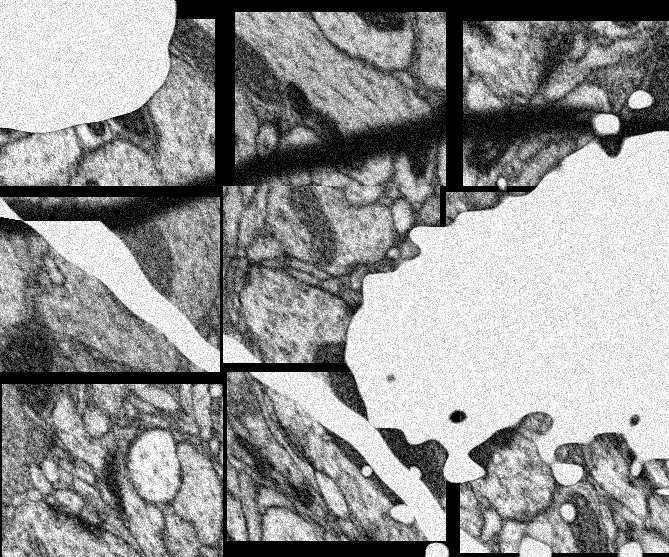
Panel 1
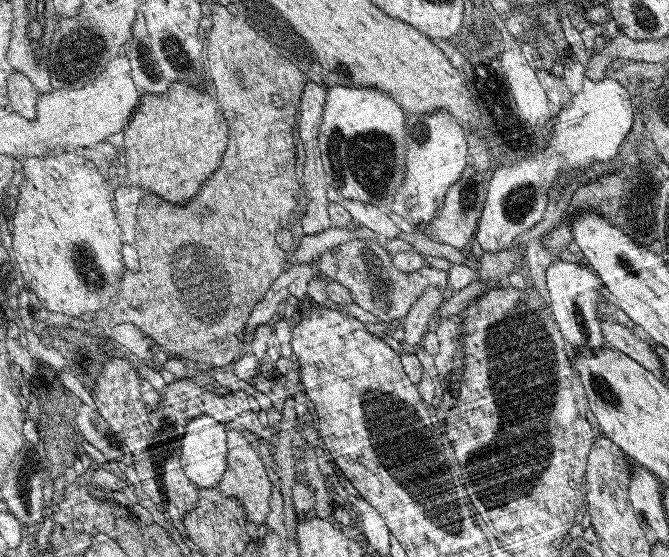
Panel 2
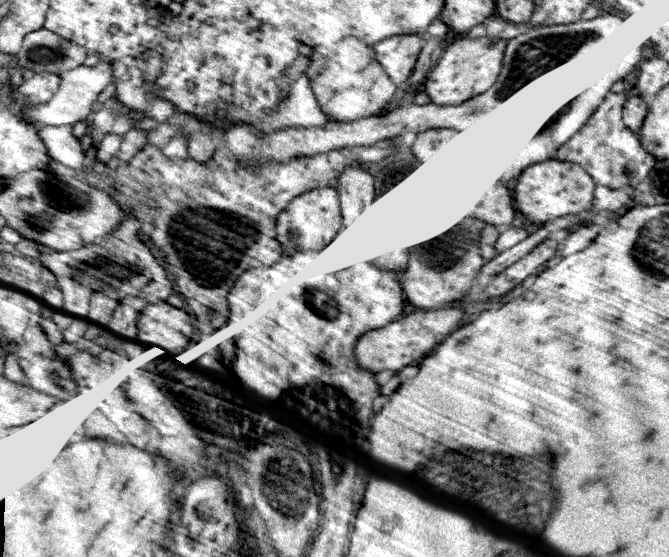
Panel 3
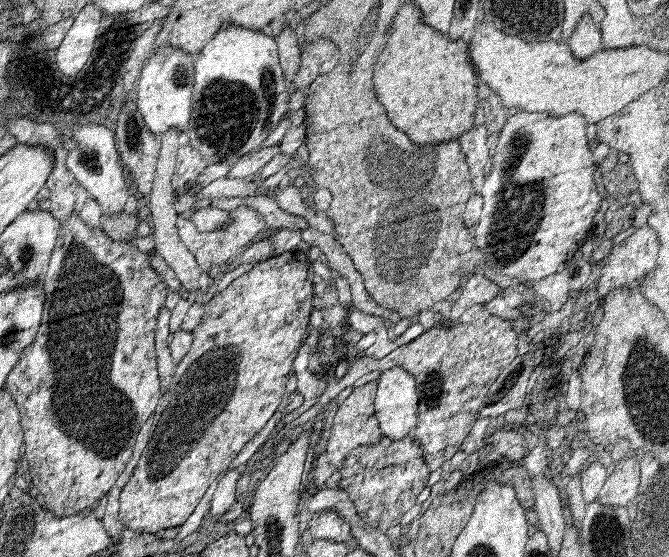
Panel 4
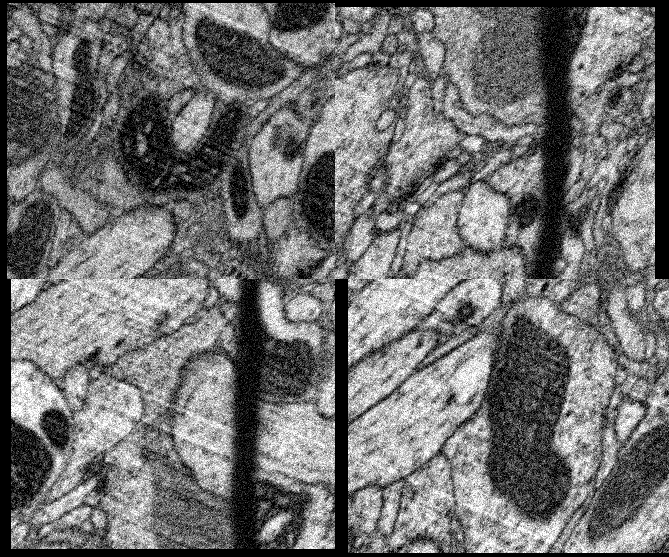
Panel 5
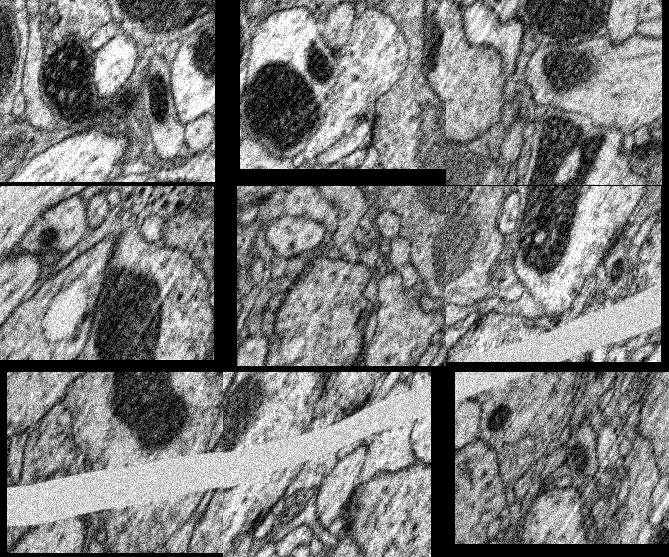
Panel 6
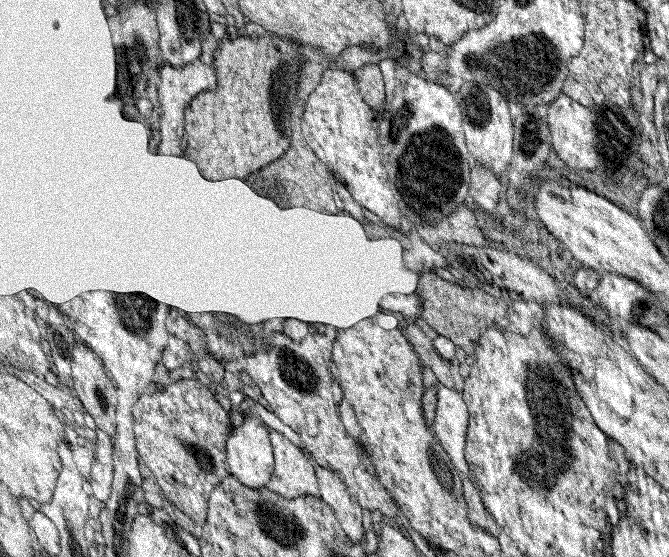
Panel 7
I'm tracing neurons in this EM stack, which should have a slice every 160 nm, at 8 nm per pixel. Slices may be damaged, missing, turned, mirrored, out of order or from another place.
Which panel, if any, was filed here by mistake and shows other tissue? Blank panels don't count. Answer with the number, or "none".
3

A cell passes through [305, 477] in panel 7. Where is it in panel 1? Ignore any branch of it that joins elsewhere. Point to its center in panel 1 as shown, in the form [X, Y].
[201, 501]

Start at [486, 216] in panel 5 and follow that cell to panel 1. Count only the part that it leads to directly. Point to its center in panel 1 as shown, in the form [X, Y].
[156, 465]

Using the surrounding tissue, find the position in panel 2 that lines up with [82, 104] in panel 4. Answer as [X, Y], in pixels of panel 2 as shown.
[533, 157]

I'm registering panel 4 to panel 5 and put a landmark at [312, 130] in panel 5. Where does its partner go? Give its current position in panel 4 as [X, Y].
[186, 54]

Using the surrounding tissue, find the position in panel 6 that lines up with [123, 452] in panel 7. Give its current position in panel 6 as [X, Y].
[574, 418]

